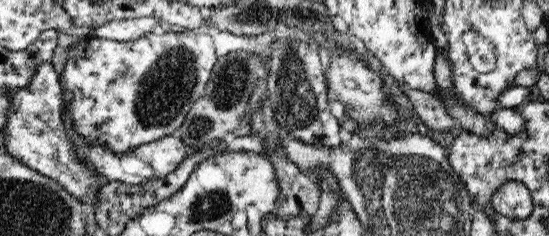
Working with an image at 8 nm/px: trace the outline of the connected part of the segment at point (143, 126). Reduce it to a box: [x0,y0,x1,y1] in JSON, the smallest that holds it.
[58,27,215,153]

